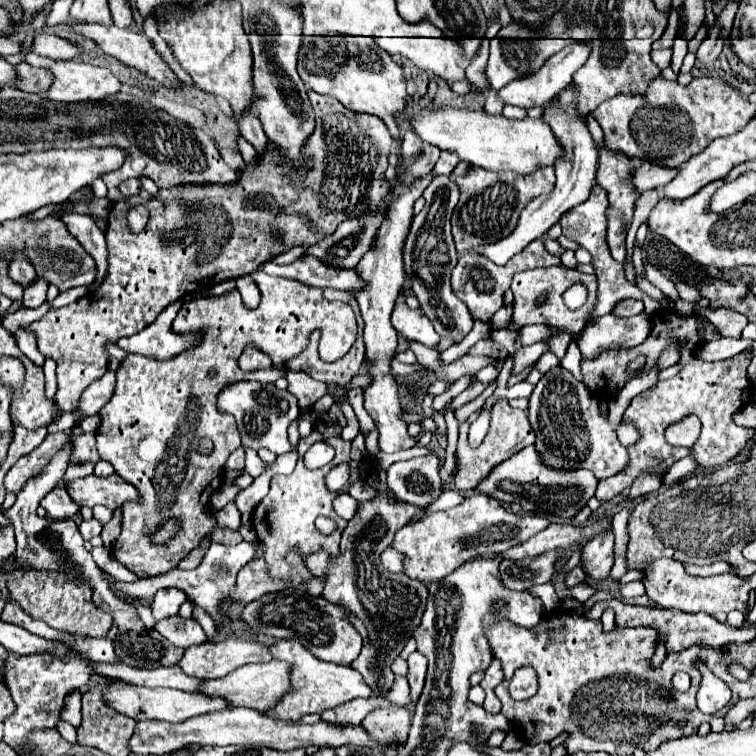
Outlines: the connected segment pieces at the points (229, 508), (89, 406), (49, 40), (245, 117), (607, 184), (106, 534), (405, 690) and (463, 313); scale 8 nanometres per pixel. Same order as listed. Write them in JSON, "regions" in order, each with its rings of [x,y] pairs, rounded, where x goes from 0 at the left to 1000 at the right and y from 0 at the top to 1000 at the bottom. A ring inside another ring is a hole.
{"regions":[[[[302,664],[294,675],[288,675],[286,685],[288,685],[288,690],[294,696],[302,696],[307,701],[315,701],[315,696],[317,696],[317,677],[315,677],[310,664]]],[[[143,489],[132,503],[122,505],[111,519],[108,519],[108,526],[103,532],[103,545],[106,545],[106,553],[101,556],[98,563],[103,563],[111,553],[116,550],[124,550],[132,545],[132,540],[146,529],[148,524],[148,516],[151,516],[151,495]]],[[[50,42],[45,48],[45,61],[42,66],[53,74],[63,74],[63,77],[71,77],[71,79],[98,79],[106,74],[106,63],[85,50],[77,50],[71,45],[56,45]]],[[[336,148],[320,151],[317,159],[315,159],[315,167],[317,167],[320,183],[328,185],[339,196],[339,201],[341,201],[344,209],[349,209],[354,204],[354,183],[352,183],[352,177],[347,172],[344,159],[336,153]]],[[[804,196],[794,198],[788,241],[804,254],[807,275],[817,275],[828,280],[831,291],[836,291],[839,265],[841,265],[841,251],[833,243],[836,225],[839,225],[839,214],[831,206],[807,201]]],[[[156,672],[156,675],[151,675],[151,683],[148,683],[148,688],[135,698],[135,714],[138,714],[138,722],[140,725],[148,725],[148,720],[153,717],[153,712],[156,712],[156,706],[159,706],[159,693],[161,693],[161,672]]],[[[524,894],[524,902],[513,918],[513,926],[521,934],[542,934],[542,910],[540,910],[538,897]]],[[[574,235],[558,259],[563,270],[558,280],[548,286],[542,310],[537,312],[537,325],[532,331],[537,373],[553,394],[556,410],[569,421],[577,442],[606,455],[624,437],[627,429],[616,402],[611,402],[595,381],[595,360],[606,344],[595,307],[595,286],[606,267],[606,246],[595,235]]]]}

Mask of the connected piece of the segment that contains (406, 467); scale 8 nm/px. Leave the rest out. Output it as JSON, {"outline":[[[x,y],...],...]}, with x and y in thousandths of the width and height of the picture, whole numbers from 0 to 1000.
{"outline":[[[566,601],[519,614],[513,619],[513,643],[532,664],[569,669],[585,653],[582,606]]]}

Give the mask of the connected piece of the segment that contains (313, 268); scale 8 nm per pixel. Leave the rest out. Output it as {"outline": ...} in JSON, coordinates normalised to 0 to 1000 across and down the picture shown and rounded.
{"outline":[[[399,336],[399,341],[386,349],[368,351],[361,345],[353,347],[343,356],[356,364],[364,364],[384,370],[394,370],[405,378],[418,381],[442,381],[452,386],[474,386],[484,373],[476,368],[471,354],[447,354],[431,352],[431,347],[421,347],[421,341],[410,341],[410,336]]]}

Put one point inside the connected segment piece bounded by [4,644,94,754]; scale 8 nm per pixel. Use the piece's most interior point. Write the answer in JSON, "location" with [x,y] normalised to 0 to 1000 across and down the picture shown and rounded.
{"location":[50,903]}

